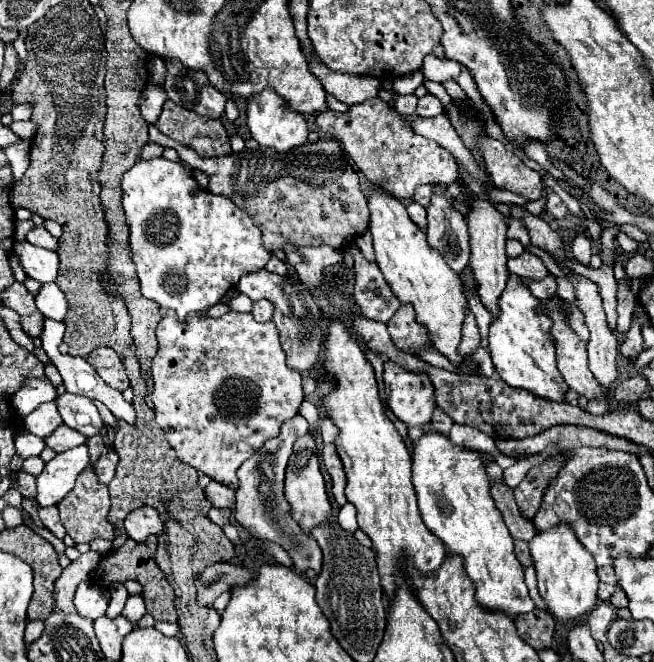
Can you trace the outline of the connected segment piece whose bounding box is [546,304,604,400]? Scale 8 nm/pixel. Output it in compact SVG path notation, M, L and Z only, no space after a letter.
M548 304L546 312L554 318L552 336L556 342L556 360L558 370L564 382L576 390L586 400L604 400L604 390L600 382L588 370L586 360L586 344L574 334L574 330L564 322L564 316L558 312L556 306Z

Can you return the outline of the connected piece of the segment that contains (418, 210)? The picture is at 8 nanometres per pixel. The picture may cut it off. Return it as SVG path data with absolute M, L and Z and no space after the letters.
M412 202L412 204L408 206L408 214L410 214L410 218L412 218L414 224L418 224L422 230L426 228L426 208L424 208L424 206Z

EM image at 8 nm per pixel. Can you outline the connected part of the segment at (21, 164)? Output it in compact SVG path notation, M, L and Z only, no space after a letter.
M18 140L16 144L4 146L2 150L4 150L4 154L12 166L14 182L20 180L24 176L24 170L28 168L28 162L30 162L30 144L26 140Z

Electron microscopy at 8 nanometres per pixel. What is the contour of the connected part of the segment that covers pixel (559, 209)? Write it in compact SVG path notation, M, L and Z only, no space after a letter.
M548 192L548 202L546 202L546 212L554 218L554 220L562 220L566 214L568 214L568 210L566 210L566 206L562 204L562 200L554 194L554 192Z

